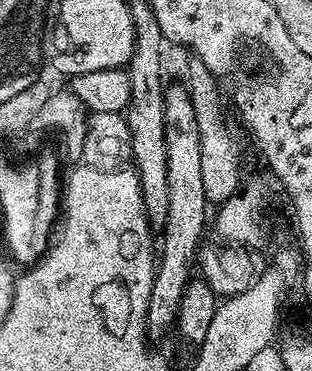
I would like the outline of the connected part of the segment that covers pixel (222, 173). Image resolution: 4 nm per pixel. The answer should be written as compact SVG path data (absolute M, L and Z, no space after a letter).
M194 55L189 57L189 92L191 101L195 105L195 118L197 119L197 131L201 135L201 171L205 179L205 195L212 206L218 207L223 202L228 201L234 193L238 193L241 188L239 176L243 173L243 165L239 162L239 145L235 142L235 137L223 126L223 121L219 118L219 85L220 82L201 63L201 59Z

